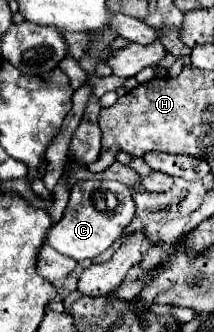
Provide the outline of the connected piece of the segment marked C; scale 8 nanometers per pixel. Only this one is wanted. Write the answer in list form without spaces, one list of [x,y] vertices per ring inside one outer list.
[[[110,180],[78,182],[70,190],[70,200],[62,220],[50,228],[46,242],[60,254],[70,256],[74,260],[84,260],[84,258],[92,260],[122,236],[124,228],[134,220],[134,210],[136,204],[126,184],[110,182]]]

